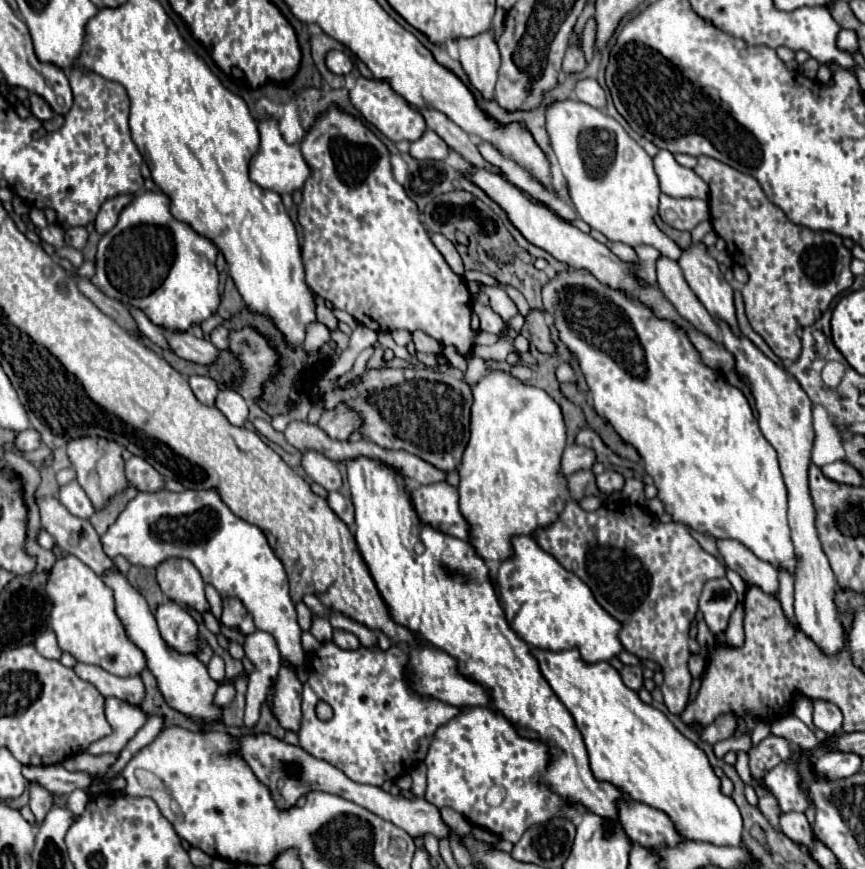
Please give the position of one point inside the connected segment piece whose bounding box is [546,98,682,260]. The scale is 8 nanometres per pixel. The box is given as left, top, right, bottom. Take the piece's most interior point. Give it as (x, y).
(613, 187)

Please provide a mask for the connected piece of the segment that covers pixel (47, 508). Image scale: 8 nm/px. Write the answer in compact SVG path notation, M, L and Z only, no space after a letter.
M38 498L38 508L40 508L40 518L42 518L42 528L46 532L50 532L58 546L66 552L70 552L72 556L80 558L86 566L90 566L98 576L102 576L104 572L108 570L118 570L114 560L108 558L102 550L102 544L100 544L100 536L98 532L94 530L94 526L90 524L90 520L80 520L76 516L72 516L56 498Z

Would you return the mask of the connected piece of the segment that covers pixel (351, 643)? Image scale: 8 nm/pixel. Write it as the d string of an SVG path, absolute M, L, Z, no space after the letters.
M334 630L332 640L334 640L340 648L346 648L346 650L356 650L358 644L360 644L360 640L358 640L352 632L346 632L346 630Z

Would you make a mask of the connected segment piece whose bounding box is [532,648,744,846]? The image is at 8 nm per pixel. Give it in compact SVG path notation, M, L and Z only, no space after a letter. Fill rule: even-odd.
M536 648L536 650L532 650L532 654L534 654L536 660L540 662L540 670L542 670L544 678L548 680L548 684L552 686L552 690L556 692L556 696L560 698L560 702L562 702L562 704L568 708L568 712L572 714L572 718L574 718L574 722L576 722L576 726L578 726L578 730L580 730L580 734L582 734L582 738L584 738L586 750L590 752L590 768L592 768L594 776L596 776L598 780L606 780L606 782L610 782L610 784L622 788L624 792L628 792L634 800L640 800L640 802L644 802L644 804L648 804L648 806L652 806L652 808L656 808L656 810L662 810L664 814L668 814L670 820L674 822L676 830L680 832L680 836L684 836L686 840L710 842L710 844L716 844L716 846L740 846L740 844L742 844L742 830L744 830L744 826L742 826L740 810L738 810L738 806L734 804L734 800L732 800L730 796L724 796L724 794L720 792L720 778L714 774L714 770L712 770L712 766L710 766L710 762L708 762L706 752L704 752L702 748L698 748L692 740L688 740L686 736L682 736L682 734L674 728L674 724L666 718L664 712L656 710L654 706L644 704L644 702L638 698L638 694L636 694L634 690L630 690L630 688L622 682L622 678L618 676L618 670L616 670L616 668L612 668L608 662L588 664L588 662L580 660L580 652L578 652L578 650L550 652L550 650L540 650L540 648Z

